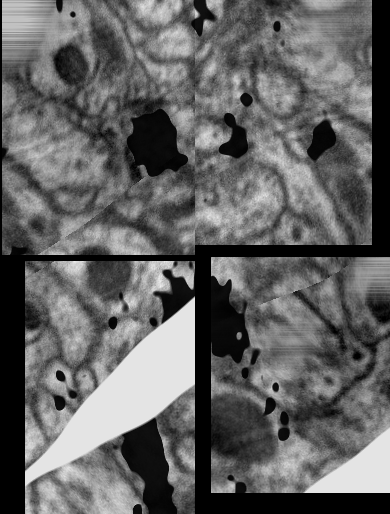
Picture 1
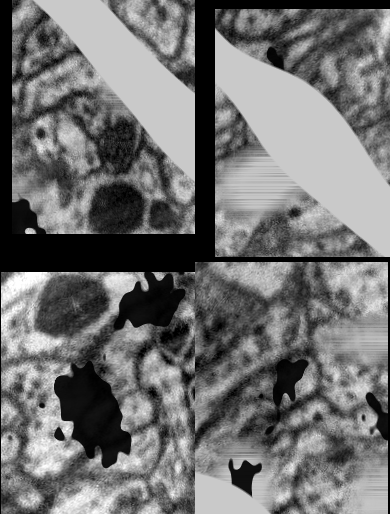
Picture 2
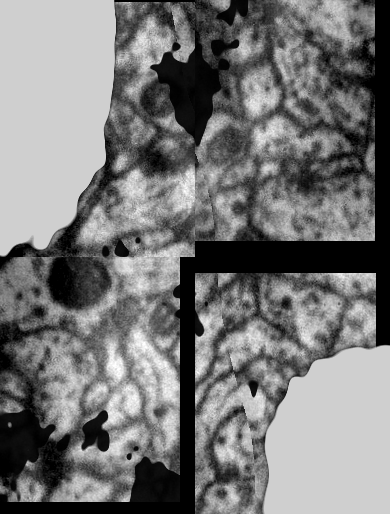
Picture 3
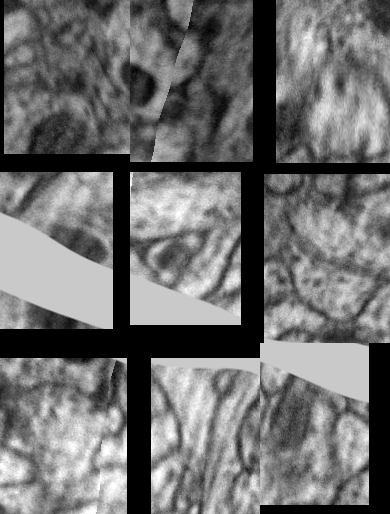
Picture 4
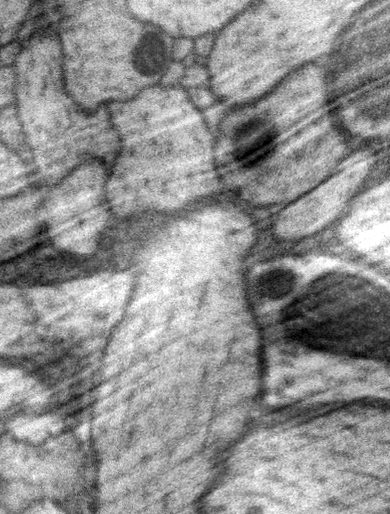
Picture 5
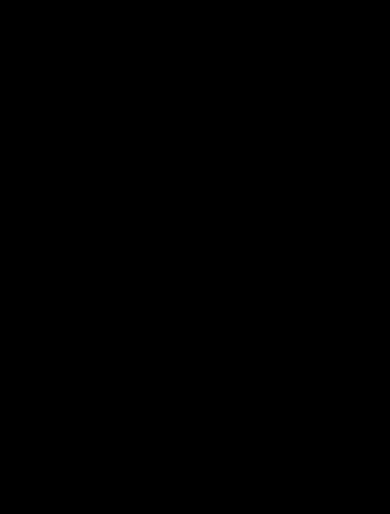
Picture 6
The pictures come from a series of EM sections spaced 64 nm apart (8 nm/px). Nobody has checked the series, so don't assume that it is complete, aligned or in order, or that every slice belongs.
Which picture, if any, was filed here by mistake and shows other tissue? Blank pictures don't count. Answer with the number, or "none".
5

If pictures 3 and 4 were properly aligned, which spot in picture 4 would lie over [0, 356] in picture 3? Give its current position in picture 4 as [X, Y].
[4, 412]

